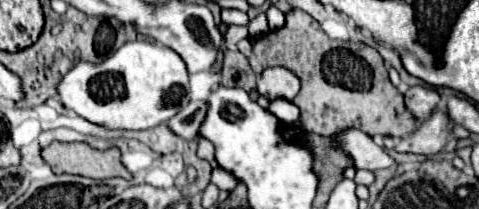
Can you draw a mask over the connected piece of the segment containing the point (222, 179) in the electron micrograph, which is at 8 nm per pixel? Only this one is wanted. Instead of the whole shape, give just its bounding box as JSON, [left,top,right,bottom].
[212,168,238,190]

